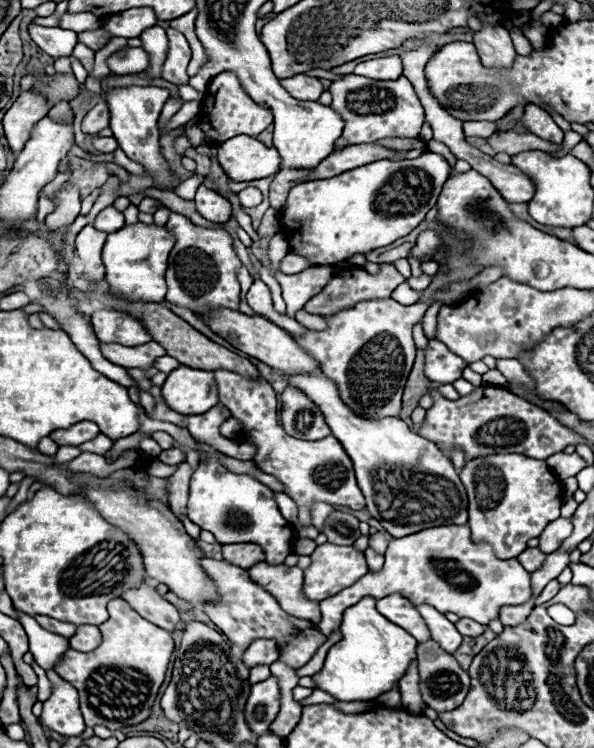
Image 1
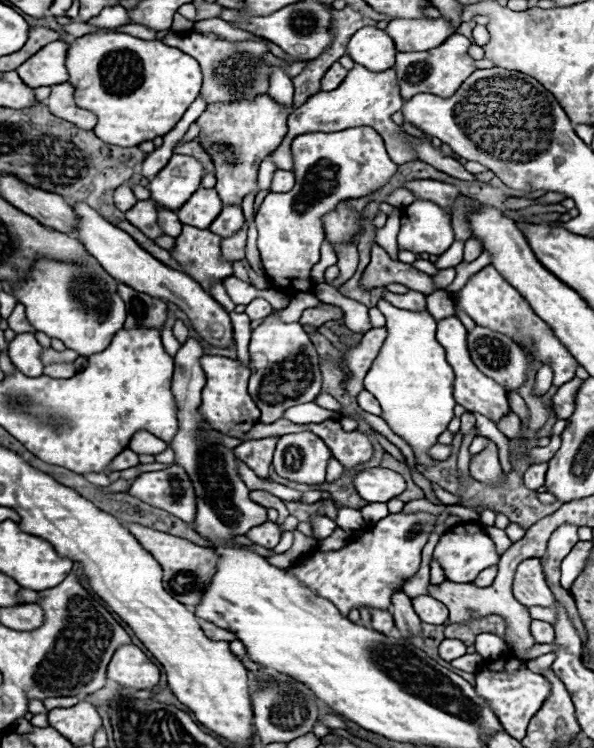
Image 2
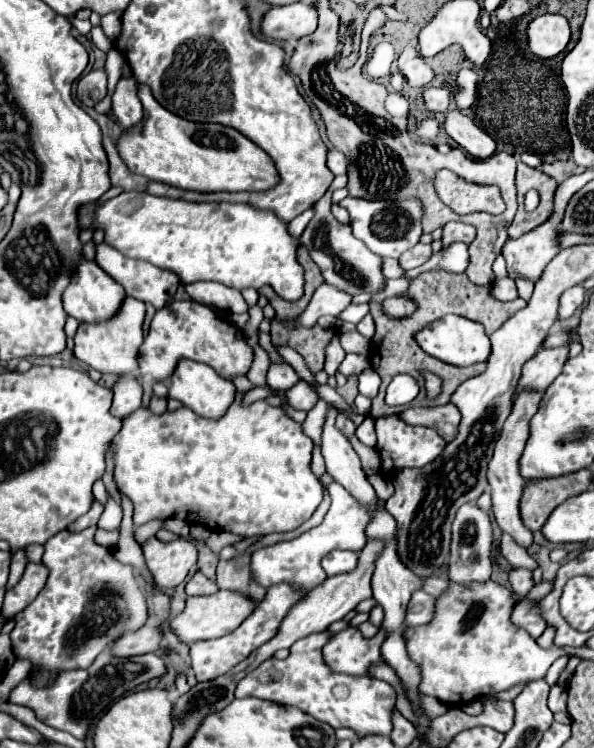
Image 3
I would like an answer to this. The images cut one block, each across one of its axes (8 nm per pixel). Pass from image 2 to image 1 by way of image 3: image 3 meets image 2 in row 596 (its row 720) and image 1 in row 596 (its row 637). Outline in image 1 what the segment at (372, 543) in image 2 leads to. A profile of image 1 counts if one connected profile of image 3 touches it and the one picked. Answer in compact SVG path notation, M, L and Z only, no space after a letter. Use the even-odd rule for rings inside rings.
M326 542L318 546L310 558L312 566L304 570L306 598L324 600L338 594L342 586L352 586L370 572L364 552L354 550L354 546L344 548Z

